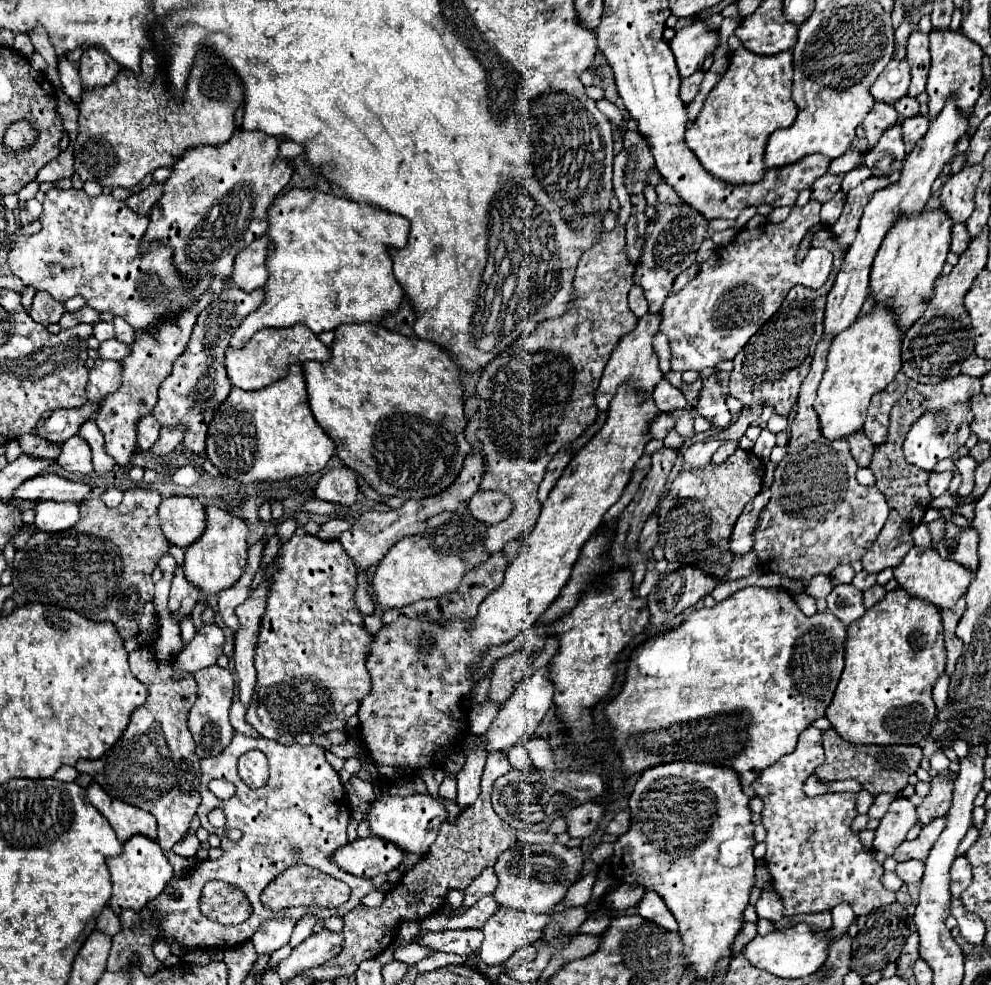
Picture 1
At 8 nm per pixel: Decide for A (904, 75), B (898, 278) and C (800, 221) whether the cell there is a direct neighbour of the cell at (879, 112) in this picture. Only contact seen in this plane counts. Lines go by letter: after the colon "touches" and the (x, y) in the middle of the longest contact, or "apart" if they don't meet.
A: touches (885, 102)
B: apart
C: apart

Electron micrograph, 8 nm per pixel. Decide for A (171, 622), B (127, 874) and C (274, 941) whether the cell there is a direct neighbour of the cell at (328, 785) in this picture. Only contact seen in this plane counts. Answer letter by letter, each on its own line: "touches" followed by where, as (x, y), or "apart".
A: touches (199, 787)
B: touches (149, 901)
C: touches (271, 919)

